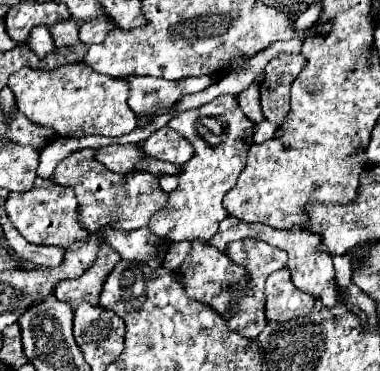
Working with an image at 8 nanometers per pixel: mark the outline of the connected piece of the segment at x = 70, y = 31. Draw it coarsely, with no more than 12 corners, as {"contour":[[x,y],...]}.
{"contour":[[63,21],[51,27],[55,43],[71,43],[79,51],[87,47],[79,43],[75,21]]}

